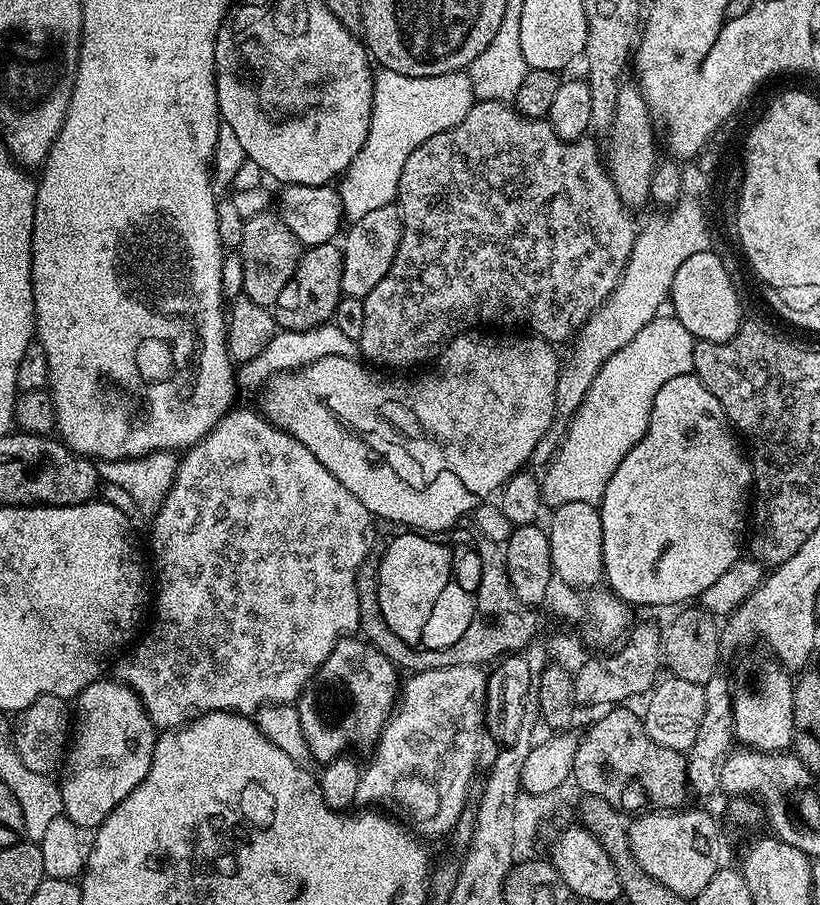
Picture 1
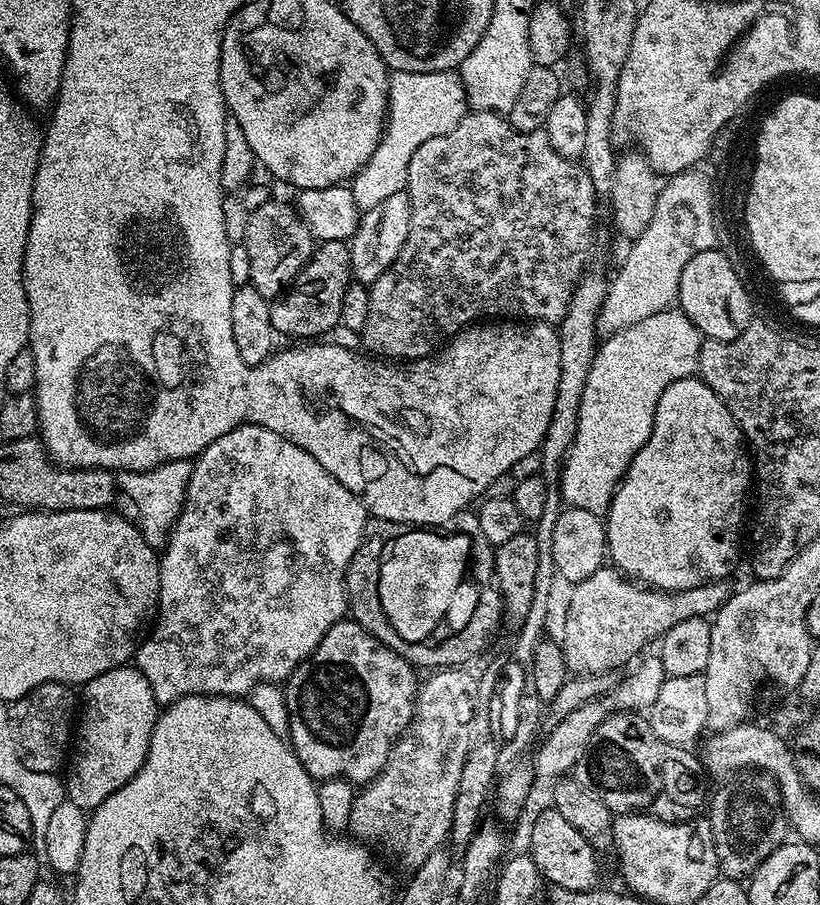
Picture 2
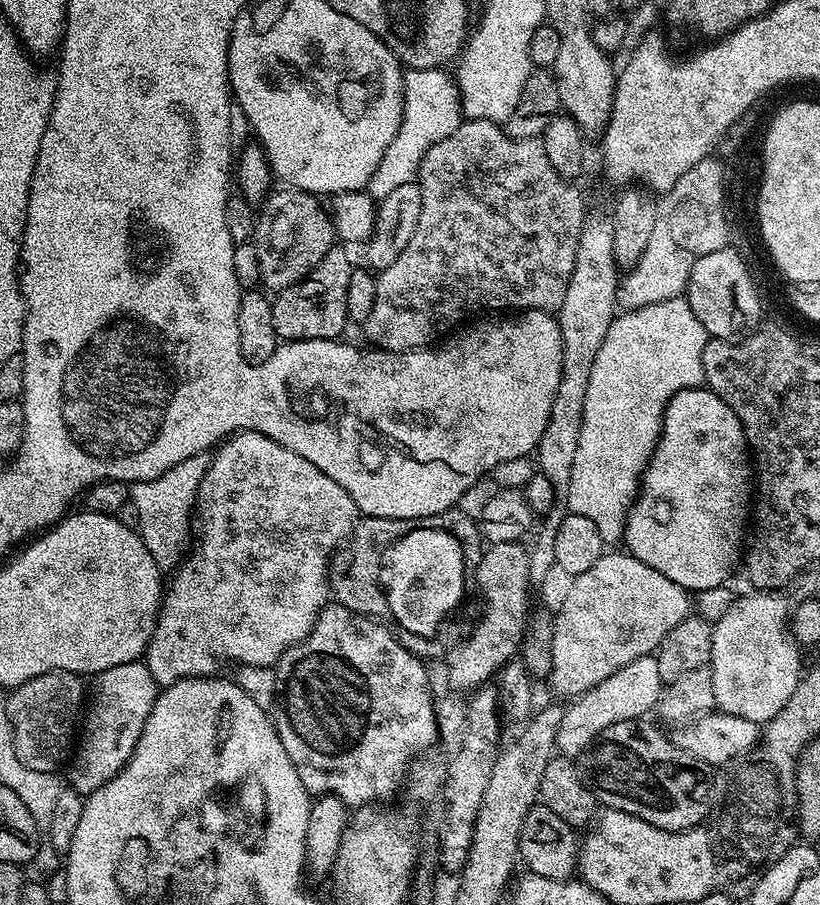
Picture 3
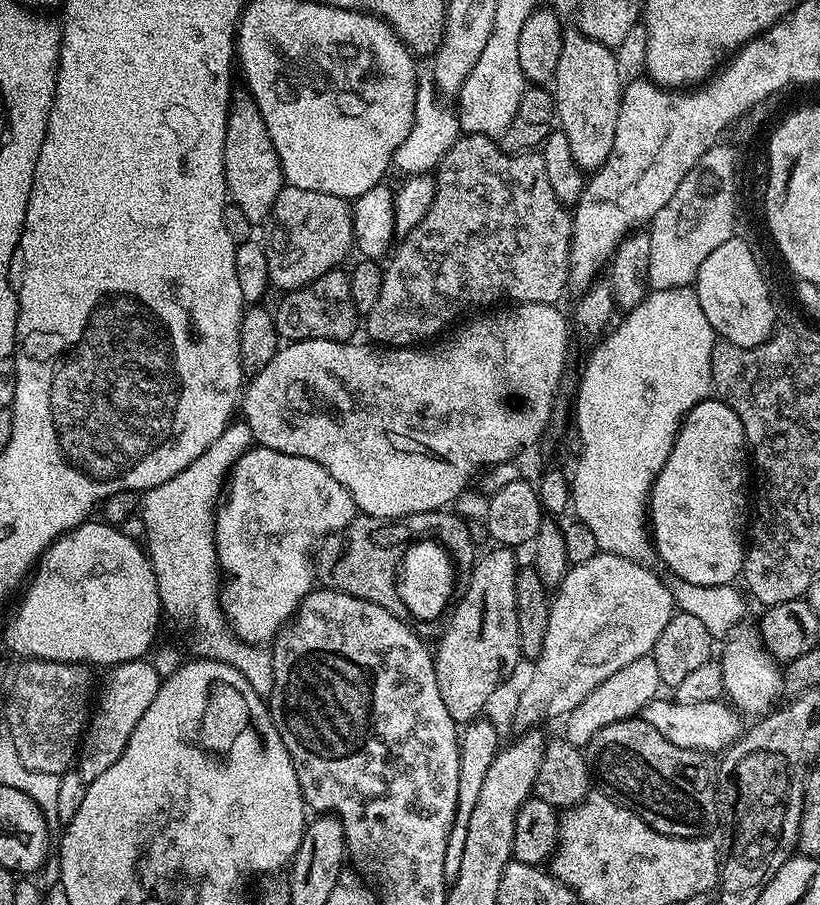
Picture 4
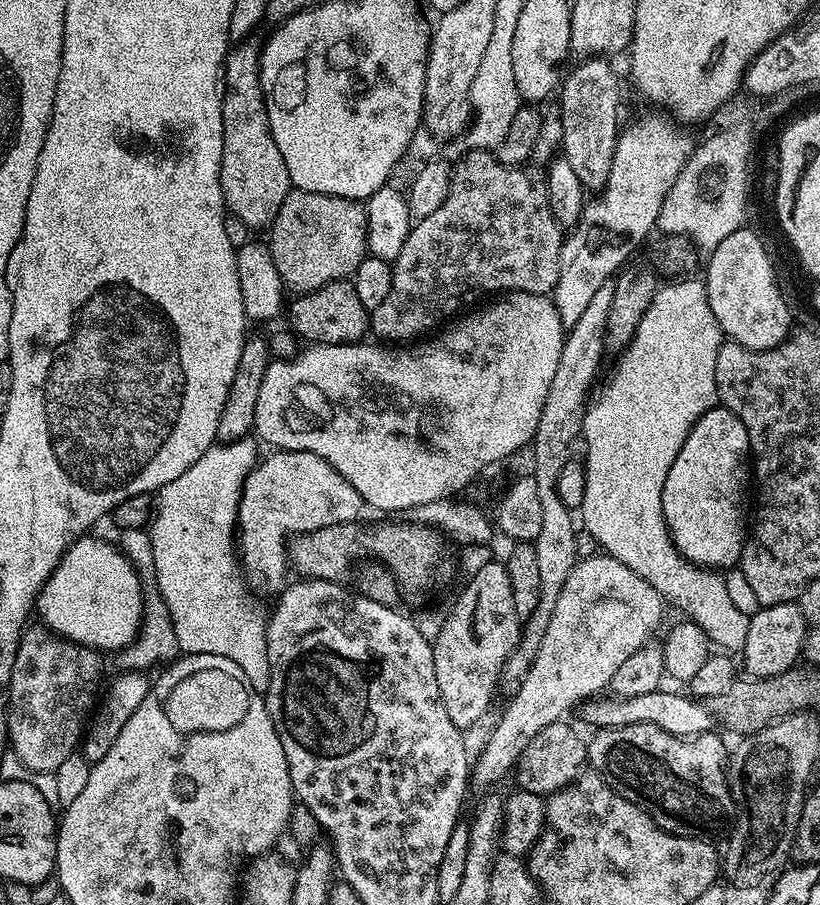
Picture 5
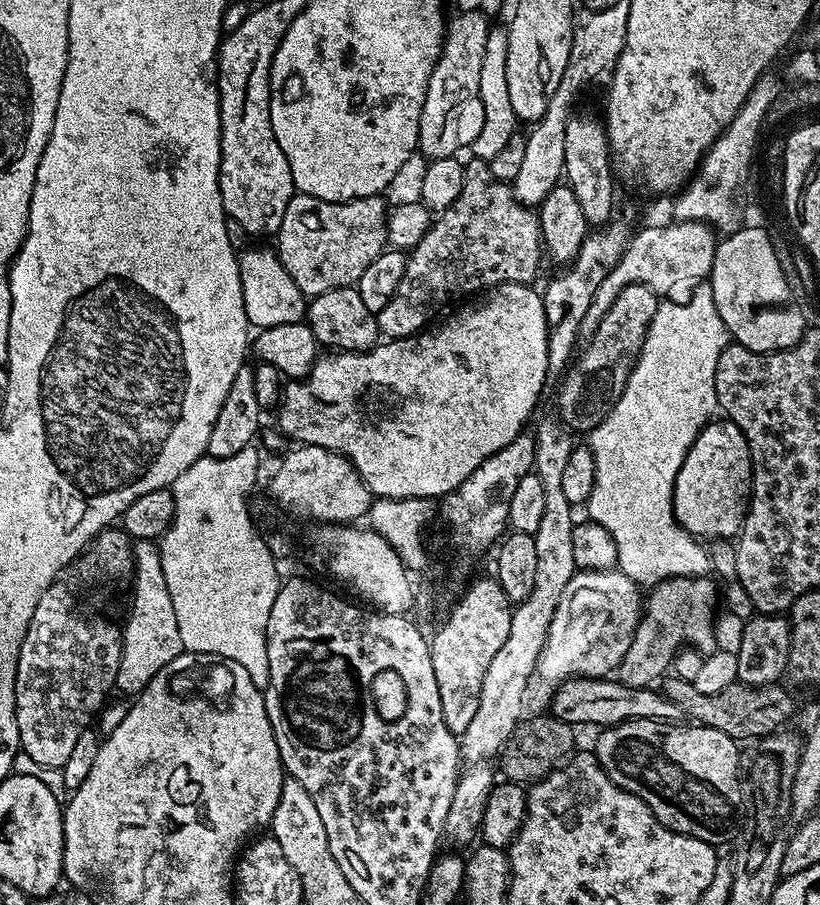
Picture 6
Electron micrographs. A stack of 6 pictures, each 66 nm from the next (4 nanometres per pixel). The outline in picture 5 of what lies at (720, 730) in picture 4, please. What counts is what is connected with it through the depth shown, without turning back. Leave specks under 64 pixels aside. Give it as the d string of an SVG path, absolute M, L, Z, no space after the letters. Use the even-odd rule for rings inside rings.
M657 690L650 694L638 694L623 698L592 698L583 705L584 720L588 724L596 724L597 729L614 726L630 726L631 724L653 724L675 736L700 736L703 732L713 731L714 717L708 710L707 703L683 696L680 692L664 692Z

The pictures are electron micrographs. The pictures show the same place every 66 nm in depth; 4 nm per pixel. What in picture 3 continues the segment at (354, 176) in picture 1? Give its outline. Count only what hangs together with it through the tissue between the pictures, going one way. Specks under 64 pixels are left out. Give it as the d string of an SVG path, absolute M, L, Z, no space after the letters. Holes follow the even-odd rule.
M410 68L404 72L402 122L398 126L398 134L394 134L394 142L390 142L390 150L382 154L382 162L378 162L378 170L374 170L366 189L377 201L386 198L386 194L393 192L397 186L413 183L426 150L442 142L442 138L450 138L450 134L454 134L462 123L459 86L446 73L444 68Z

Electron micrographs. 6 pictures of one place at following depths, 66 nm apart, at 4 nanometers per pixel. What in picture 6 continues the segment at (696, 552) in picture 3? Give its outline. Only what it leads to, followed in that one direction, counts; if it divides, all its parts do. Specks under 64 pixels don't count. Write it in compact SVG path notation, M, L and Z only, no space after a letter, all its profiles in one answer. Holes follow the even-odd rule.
M727 418L709 422L698 434L698 438L694 438L694 446L690 446L690 450L682 462L682 470L678 470L672 499L676 521L691 536L695 536L701 541L731 541L733 538L739 537L740 527L744 525L744 518L748 514L751 495L752 455L742 430L738 430L738 426L734 426L734 422Z

